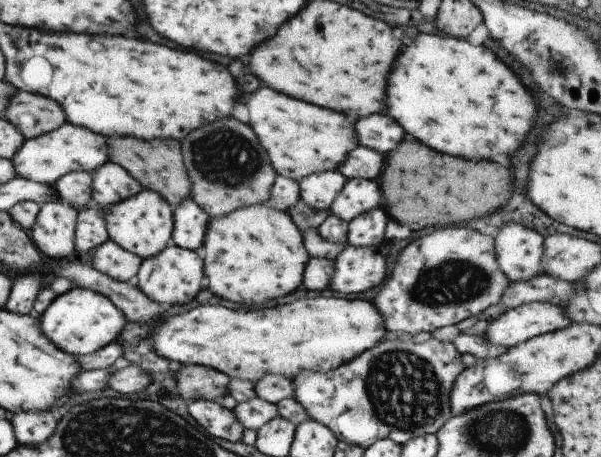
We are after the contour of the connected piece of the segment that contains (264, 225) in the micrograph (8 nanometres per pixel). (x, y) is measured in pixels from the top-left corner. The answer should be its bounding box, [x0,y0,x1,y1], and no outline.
[199,204,309,305]

